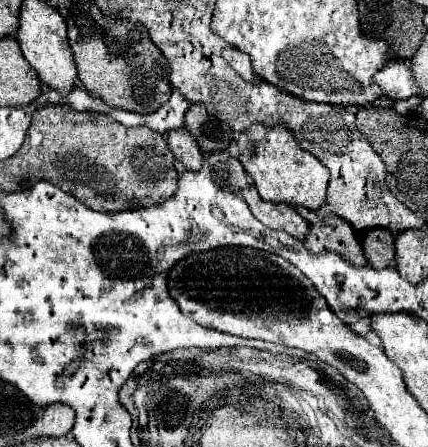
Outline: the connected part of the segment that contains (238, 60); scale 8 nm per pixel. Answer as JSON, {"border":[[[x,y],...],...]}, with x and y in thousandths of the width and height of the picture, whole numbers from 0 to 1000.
{"border":[[[540,101],[526,105],[526,110],[521,110],[521,132],[526,132],[530,141],[540,141],[540,150],[544,150],[554,163],[563,163],[572,177],[582,177],[582,181],[596,177],[582,128],[577,128],[572,119],[563,119],[558,110],[544,110]]]}

